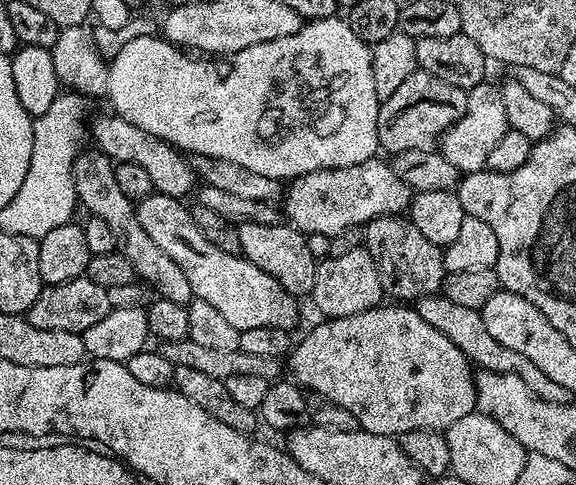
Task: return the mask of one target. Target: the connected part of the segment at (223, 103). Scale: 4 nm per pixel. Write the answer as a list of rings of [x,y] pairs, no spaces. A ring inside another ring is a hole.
[[[336,16],[325,20],[309,20],[298,30],[298,34],[290,34],[290,38],[274,38],[274,42],[258,42],[258,46],[246,46],[246,50],[231,52],[229,56],[223,58],[197,58],[156,34],[136,37],[123,46],[116,56],[111,57],[108,64],[106,100],[112,103],[111,111],[115,115],[126,118],[126,122],[134,122],[134,126],[162,138],[185,154],[222,158],[226,162],[246,166],[246,170],[266,174],[266,178],[274,178],[281,182],[291,182],[297,176],[305,176],[323,168],[349,168],[358,162],[373,159],[380,148],[378,114],[382,101],[374,90],[372,50],[369,45],[362,42],[362,38],[358,38],[358,34],[354,34],[354,30],[350,30],[347,19]]]

